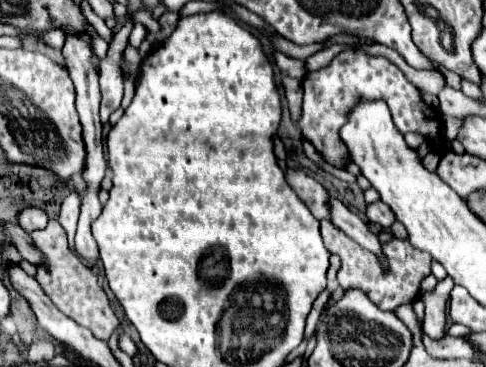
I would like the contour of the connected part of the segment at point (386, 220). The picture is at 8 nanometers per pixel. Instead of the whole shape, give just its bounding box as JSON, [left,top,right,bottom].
[367,202,395,228]

